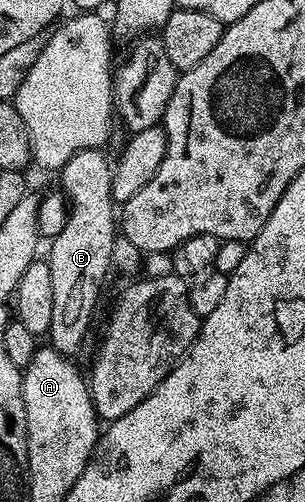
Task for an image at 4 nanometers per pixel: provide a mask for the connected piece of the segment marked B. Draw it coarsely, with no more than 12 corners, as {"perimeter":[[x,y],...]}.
{"perimeter":[[97,147],[69,159],[70,204],[48,243],[48,343],[81,349],[114,263],[112,163]]}

